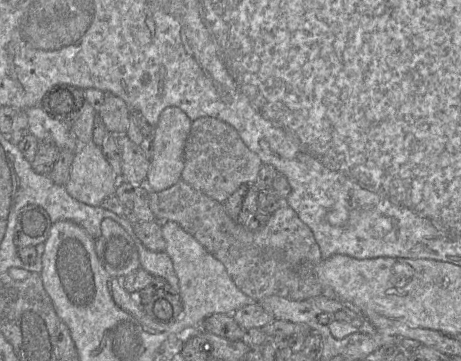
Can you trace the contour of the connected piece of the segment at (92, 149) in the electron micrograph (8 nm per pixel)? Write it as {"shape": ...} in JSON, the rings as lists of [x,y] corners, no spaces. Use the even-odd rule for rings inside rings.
{"shape":[[[93,141],[80,144],[72,162],[69,179],[64,185],[68,194],[84,204],[100,206],[105,198],[115,195],[117,184],[118,179],[105,159],[101,147]]]}

